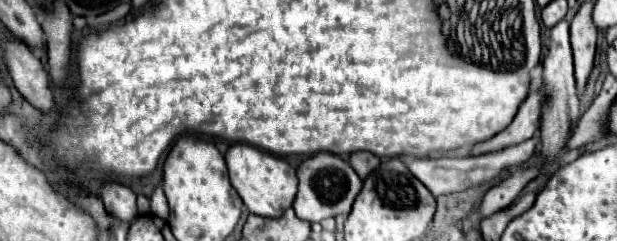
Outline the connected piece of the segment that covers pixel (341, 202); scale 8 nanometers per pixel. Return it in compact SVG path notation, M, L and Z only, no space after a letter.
M318 152L298 166L298 194L294 198L292 208L298 218L306 222L320 222L330 216L348 214L360 188L362 180L342 158L328 152Z

